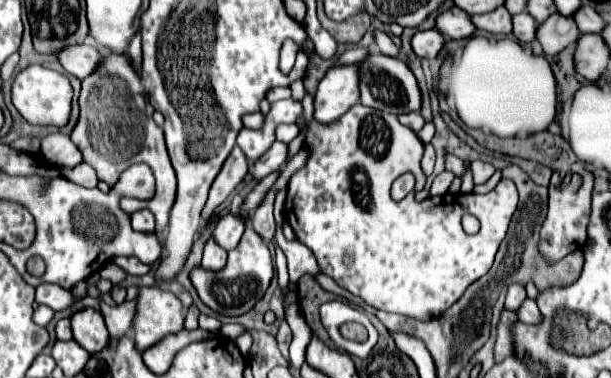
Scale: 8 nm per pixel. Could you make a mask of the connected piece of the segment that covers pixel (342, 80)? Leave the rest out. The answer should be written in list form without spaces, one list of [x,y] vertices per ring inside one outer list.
[[[335,66],[331,68],[317,86],[313,118],[319,124],[333,124],[353,104],[359,102],[359,74],[357,66]]]

